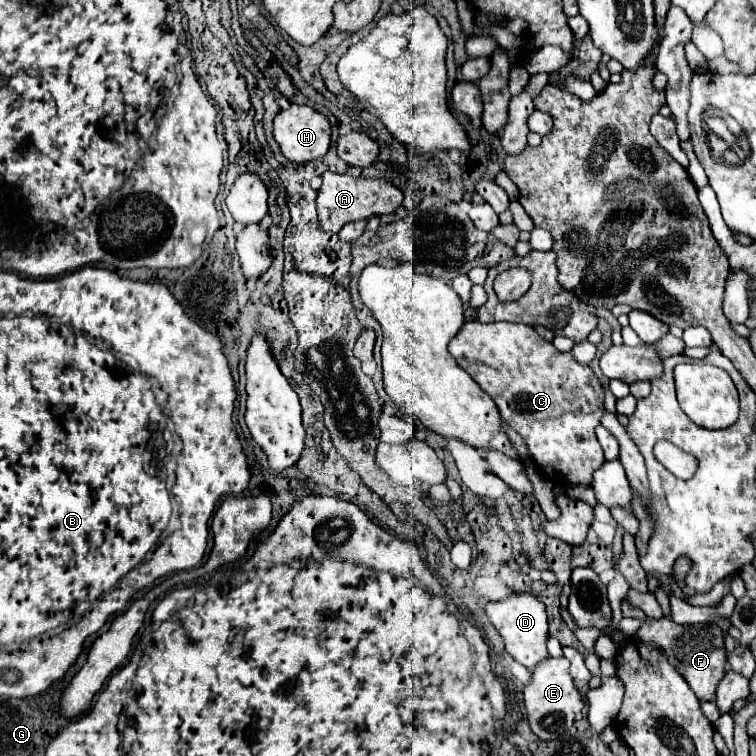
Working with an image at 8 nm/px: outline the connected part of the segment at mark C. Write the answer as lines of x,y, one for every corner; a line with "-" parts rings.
466,322
466,324
460,328
460,332
454,336
454,340
448,344
448,352
454,356
456,364
458,364
462,370
466,370
466,372
490,394
490,398
496,402
496,406
498,406
498,410
500,410
502,420
504,420
508,426
512,426
512,428
522,436
522,440
524,440
526,446
528,446
530,458
534,460
534,464
536,464
538,468
542,468
542,474
544,474
550,482
554,482
554,484
572,484
572,486
574,486
574,484
584,484
584,486
590,484
592,472
598,470
598,468
606,462
606,460
604,460
604,454
602,454
602,448
600,448
600,444
598,444
598,440
596,440
596,436
594,436
594,428
598,426
598,418
600,418
602,412
604,412
604,388
602,388
602,384
598,382
598,378
594,376
594,372
590,370
590,366
578,364
568,352
566,352
566,354
558,352
558,350
552,346
552,342
542,340
542,338
536,334
536,330
534,330
532,326
514,324
514,322
494,322
494,324

